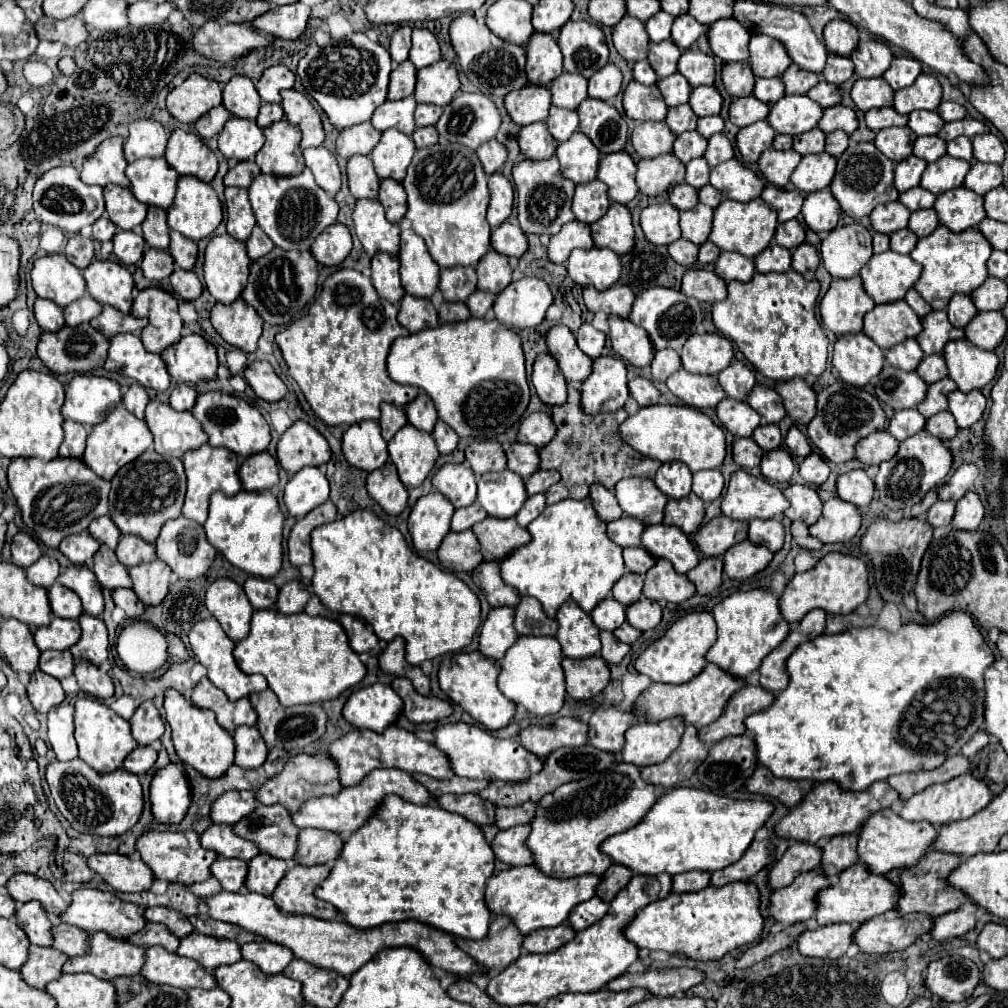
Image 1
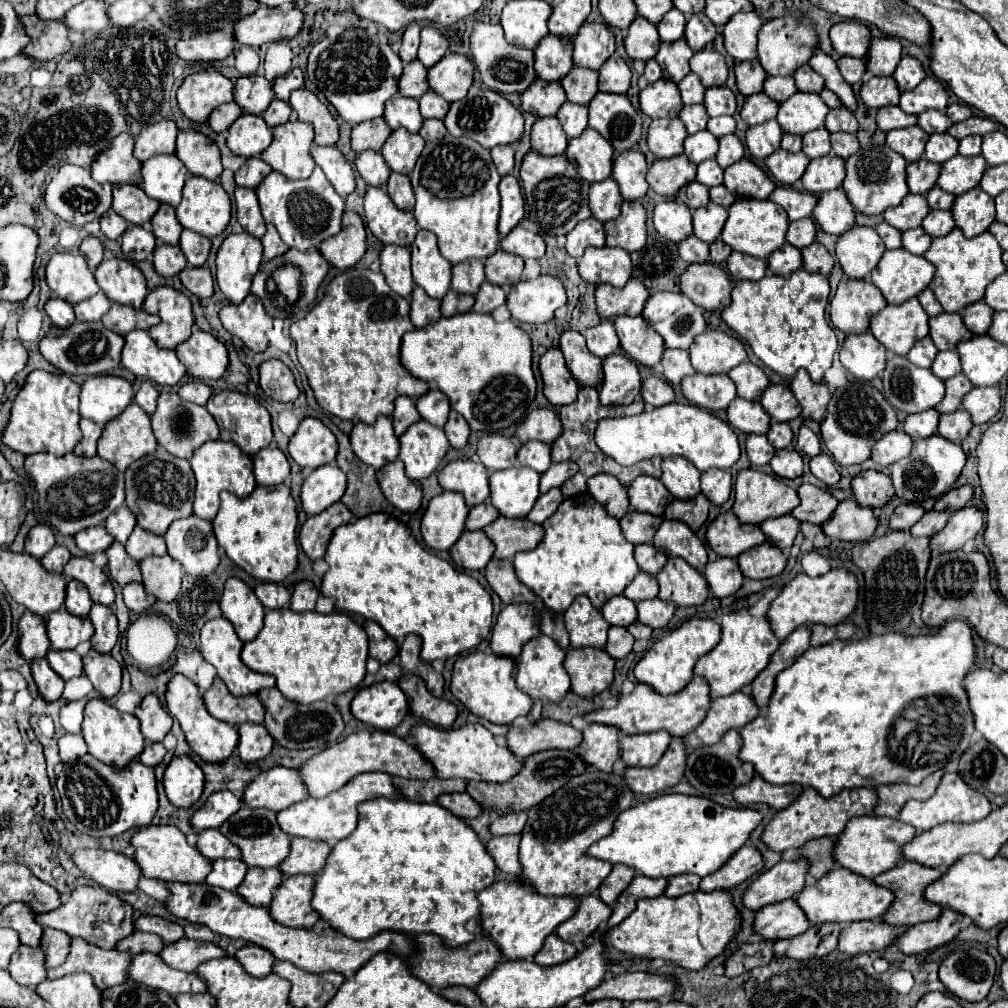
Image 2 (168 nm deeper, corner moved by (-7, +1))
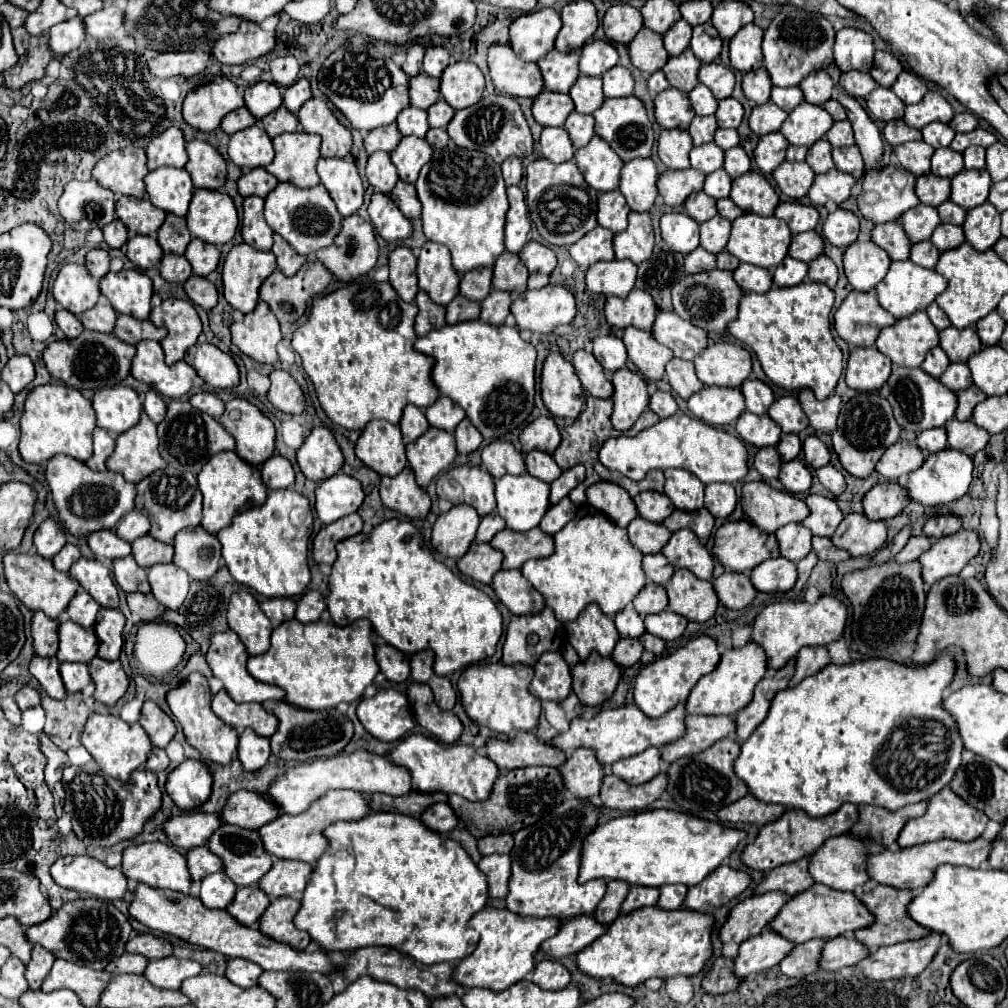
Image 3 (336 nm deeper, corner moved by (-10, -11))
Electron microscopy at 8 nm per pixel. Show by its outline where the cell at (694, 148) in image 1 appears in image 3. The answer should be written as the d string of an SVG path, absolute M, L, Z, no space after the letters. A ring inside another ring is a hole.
M708 142L704 146L696 146L690 152L690 162L692 168L702 168L700 172L710 174L714 170L720 170L724 166L724 150L716 146L714 142Z

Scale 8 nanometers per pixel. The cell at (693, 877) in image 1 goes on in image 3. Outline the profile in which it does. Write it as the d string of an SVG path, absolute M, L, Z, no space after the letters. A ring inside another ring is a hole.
M674 884L674 886L662 886L660 888L660 898L658 898L658 906L664 910L678 910L682 908L682 902L686 898L686 886L682 884Z

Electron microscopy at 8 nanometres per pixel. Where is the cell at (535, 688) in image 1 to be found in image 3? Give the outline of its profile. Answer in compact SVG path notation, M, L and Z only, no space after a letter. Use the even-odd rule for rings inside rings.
M546 652L540 656L534 670L536 674L532 680L532 692L540 700L562 702L572 692L570 666L560 652Z

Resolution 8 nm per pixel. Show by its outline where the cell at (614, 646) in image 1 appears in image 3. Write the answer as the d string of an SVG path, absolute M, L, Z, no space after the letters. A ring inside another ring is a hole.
M620 638L612 652L612 658L622 666L634 666L640 660L642 650L644 648L638 638Z

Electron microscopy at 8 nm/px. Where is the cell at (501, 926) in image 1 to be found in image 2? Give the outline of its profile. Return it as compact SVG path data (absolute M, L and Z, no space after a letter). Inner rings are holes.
M419 934L415 936L415 942L419 946L419 954L409 958L409 966L413 974L421 980L425 980L435 992L447 988L447 986L467 986L467 988L477 988L483 978L489 976L489 972L495 970L495 966L503 960L501 948L497 948L497 942L487 934L475 938L469 944L463 946L447 946L441 936L433 934Z

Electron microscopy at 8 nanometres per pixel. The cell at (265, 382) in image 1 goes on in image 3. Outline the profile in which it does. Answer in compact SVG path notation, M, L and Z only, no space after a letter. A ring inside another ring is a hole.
M272 370L270 374L270 390L268 400L272 402L272 390L274 390L274 408L288 412L288 414L302 414L304 412L304 394L300 384L286 372L286 370Z

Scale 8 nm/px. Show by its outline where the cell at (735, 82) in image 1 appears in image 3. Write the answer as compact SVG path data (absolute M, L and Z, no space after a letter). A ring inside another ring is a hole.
M758 68L754 72L746 72L742 78L742 90L744 90L746 98L756 104L768 102L770 90L772 90L772 82L770 82L768 72L764 68Z

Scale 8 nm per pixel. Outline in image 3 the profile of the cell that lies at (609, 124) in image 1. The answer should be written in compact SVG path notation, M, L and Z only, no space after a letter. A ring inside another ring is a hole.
M634 94L624 98L606 98L602 108L594 112L594 118L596 118L596 134L604 138L624 162L634 158L648 158L652 154L652 146L656 142L652 122L646 114L644 102L638 100Z

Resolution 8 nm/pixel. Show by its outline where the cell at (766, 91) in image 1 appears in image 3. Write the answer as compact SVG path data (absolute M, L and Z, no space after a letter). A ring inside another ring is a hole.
M798 86L794 88L772 88L772 102L778 104L780 108L784 108L786 112L792 112L800 102L804 100L802 90Z

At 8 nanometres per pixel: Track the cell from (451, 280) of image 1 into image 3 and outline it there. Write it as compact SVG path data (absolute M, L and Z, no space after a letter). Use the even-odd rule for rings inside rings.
M474 268L466 272L460 280L460 294L468 296L470 300L484 300L492 290L492 268Z

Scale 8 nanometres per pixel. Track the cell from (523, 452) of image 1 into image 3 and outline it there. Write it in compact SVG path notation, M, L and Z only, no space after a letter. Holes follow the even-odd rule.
M540 450L530 452L526 456L526 470L528 470L528 474L532 474L532 476L548 482L548 484L554 482L562 474L562 470L554 462L554 458L550 454L546 454L546 452L540 452Z

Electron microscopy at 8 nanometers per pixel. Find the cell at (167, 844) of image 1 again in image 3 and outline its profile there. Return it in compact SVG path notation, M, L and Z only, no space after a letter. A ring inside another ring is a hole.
M164 842L128 846L122 852L122 872L128 880L142 882L152 888L190 892L186 856Z

